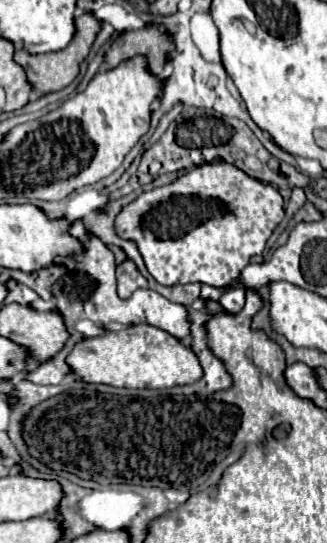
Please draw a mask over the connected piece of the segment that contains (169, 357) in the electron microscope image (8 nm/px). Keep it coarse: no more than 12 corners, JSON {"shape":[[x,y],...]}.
{"shape":[[144,323],[78,341],[84,383],[166,389],[202,377],[188,347]]}

